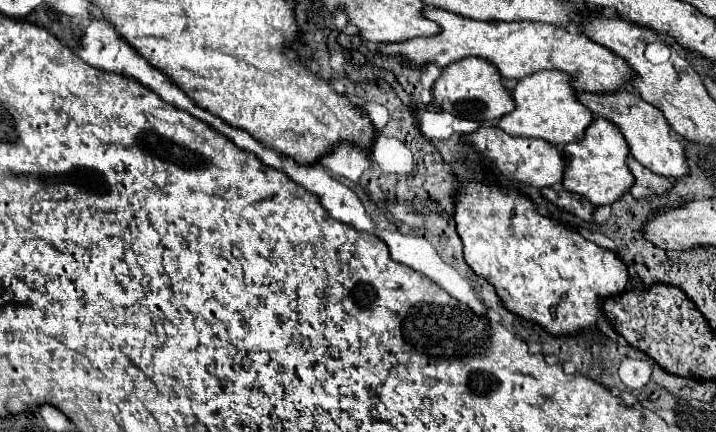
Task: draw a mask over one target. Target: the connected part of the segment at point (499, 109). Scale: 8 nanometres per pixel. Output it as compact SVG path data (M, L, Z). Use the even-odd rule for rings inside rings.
M467 57L463 61L455 61L443 67L441 75L433 85L433 99L435 103L441 105L443 111L479 123L501 119L503 115L511 113L515 107L511 93L501 83L501 75L495 71L495 67L489 61L481 57Z

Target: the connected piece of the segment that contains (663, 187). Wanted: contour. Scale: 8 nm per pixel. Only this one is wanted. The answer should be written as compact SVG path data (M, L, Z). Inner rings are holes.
M631 155L627 159L627 165L635 177L635 183L631 185L629 193L635 197L635 199L643 199L643 197L649 197L649 195L655 195L655 193L665 193L673 187L673 183L667 179L667 177L661 177L649 169L645 169L639 161L635 161Z

